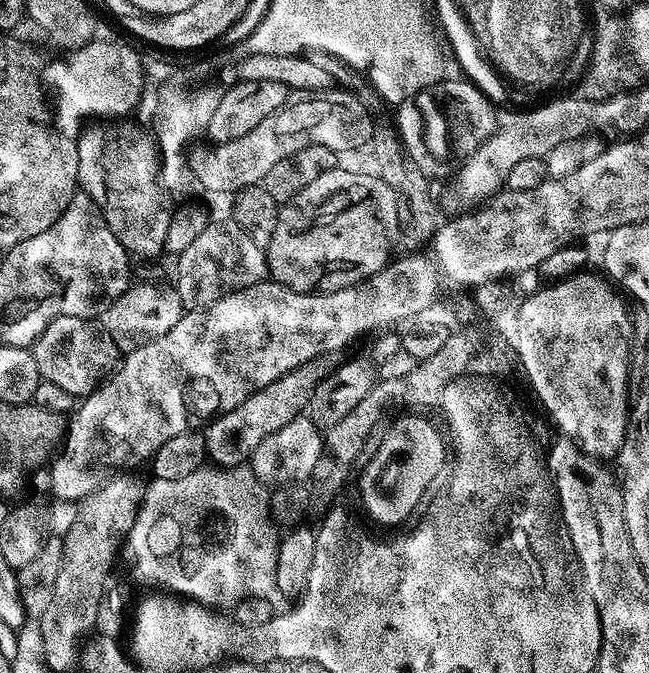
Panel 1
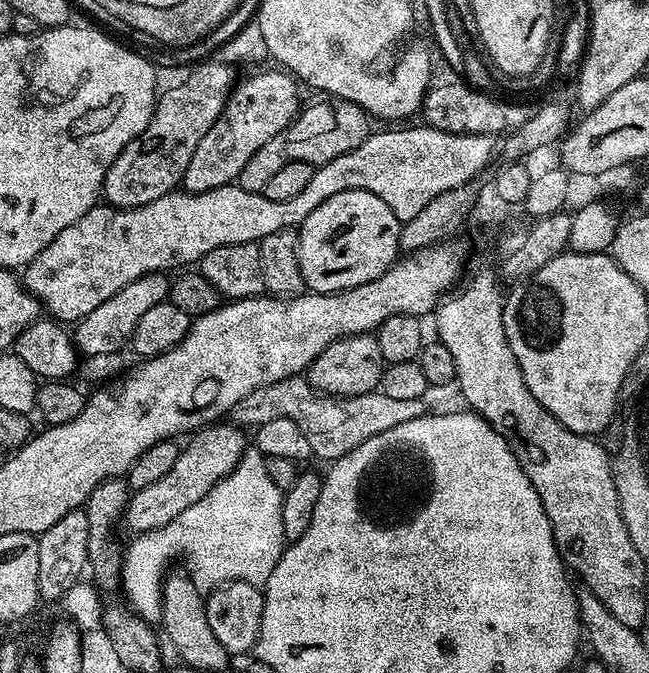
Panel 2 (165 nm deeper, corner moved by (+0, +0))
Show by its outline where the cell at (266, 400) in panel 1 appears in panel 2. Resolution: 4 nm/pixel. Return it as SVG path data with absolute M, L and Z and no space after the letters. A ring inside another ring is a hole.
M217 422L199 429L189 439L193 440L181 447L178 462L174 462L167 474L158 478L158 482L150 482L150 486L131 493L122 517L123 526L125 524L132 534L153 532L155 528L174 522L182 510L190 510L194 502L198 502L215 484L222 482L222 478L236 469L246 447L244 434L245 429L232 422Z

